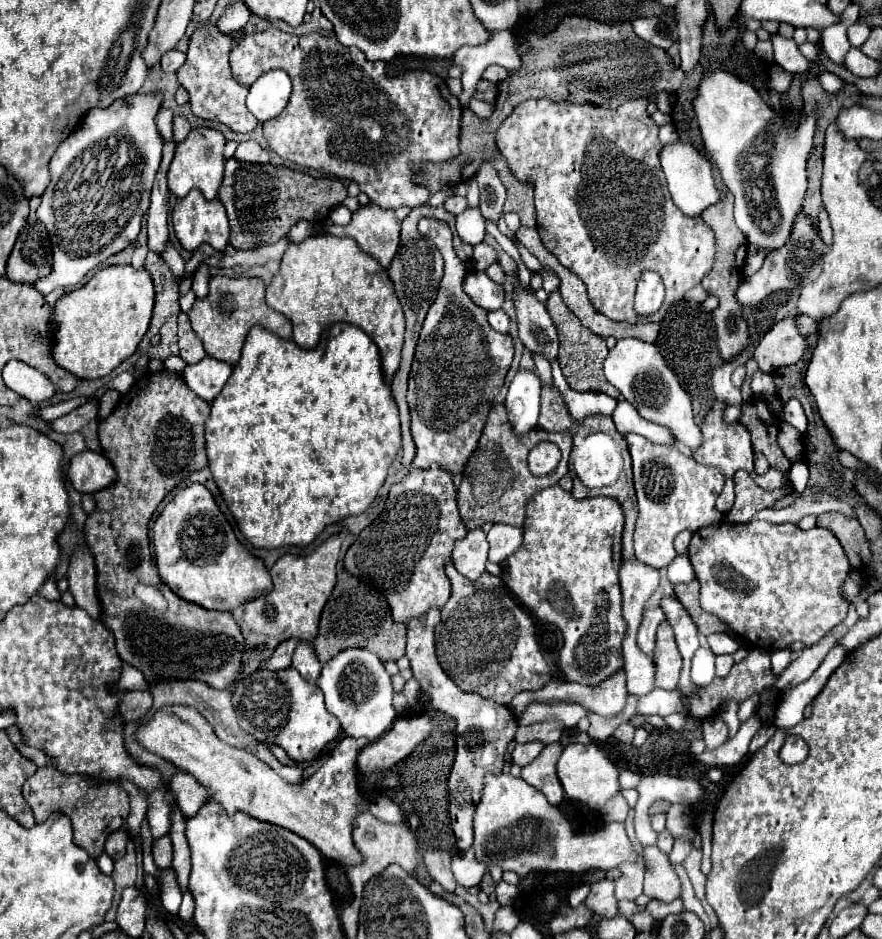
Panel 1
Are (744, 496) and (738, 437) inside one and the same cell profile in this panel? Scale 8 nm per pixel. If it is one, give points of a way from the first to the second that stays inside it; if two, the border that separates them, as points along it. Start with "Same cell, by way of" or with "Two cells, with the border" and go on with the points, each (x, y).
Two cells, with the border (724, 514), (733, 508), (735, 500), (733, 478), (739, 470), (747, 471), (756, 485), (766, 492), (773, 492), (784, 487)

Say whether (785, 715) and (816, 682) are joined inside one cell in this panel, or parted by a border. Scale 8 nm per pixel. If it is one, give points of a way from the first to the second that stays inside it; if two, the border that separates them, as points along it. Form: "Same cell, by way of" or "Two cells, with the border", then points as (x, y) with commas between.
Same cell, by way of (786, 715)

